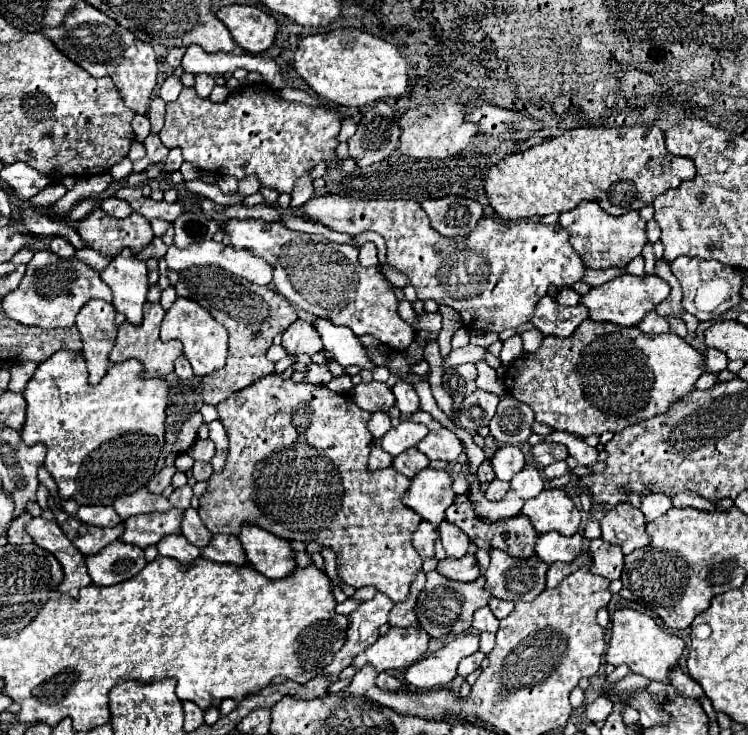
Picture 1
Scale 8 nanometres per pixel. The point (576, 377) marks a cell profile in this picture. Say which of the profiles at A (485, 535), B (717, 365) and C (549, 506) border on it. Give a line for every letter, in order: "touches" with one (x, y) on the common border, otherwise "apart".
A: apart
B: touches (701, 363)
C: apart

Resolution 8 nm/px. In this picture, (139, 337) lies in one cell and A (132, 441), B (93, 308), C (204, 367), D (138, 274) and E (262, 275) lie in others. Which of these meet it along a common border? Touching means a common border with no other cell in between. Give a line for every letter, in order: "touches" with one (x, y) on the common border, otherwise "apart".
A: touches (142, 365)
B: touches (113, 345)
C: touches (171, 339)
D: touches (142, 318)
E: apart

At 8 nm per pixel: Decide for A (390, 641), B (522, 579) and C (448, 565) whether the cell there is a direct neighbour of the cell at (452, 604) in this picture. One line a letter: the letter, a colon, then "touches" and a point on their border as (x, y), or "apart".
A: touches (425, 631)
B: touches (485, 587)
C: touches (455, 579)

